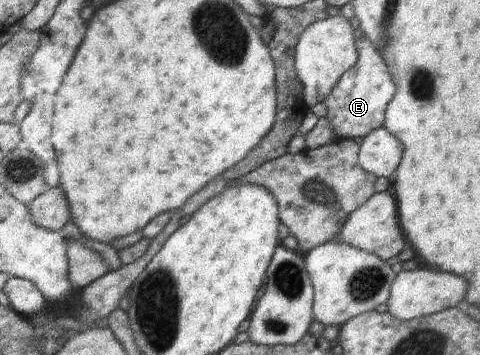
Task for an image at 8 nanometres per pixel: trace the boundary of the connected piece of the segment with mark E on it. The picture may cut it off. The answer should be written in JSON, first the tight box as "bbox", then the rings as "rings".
{"bbox":[324,28,396,139],"rings":[[[360,28],[353,32],[358,54],[357,62],[340,76],[324,101],[327,107],[325,118],[333,127],[338,139],[365,138],[373,129],[382,126],[387,105],[396,93],[387,63],[384,63],[379,51]]]}

